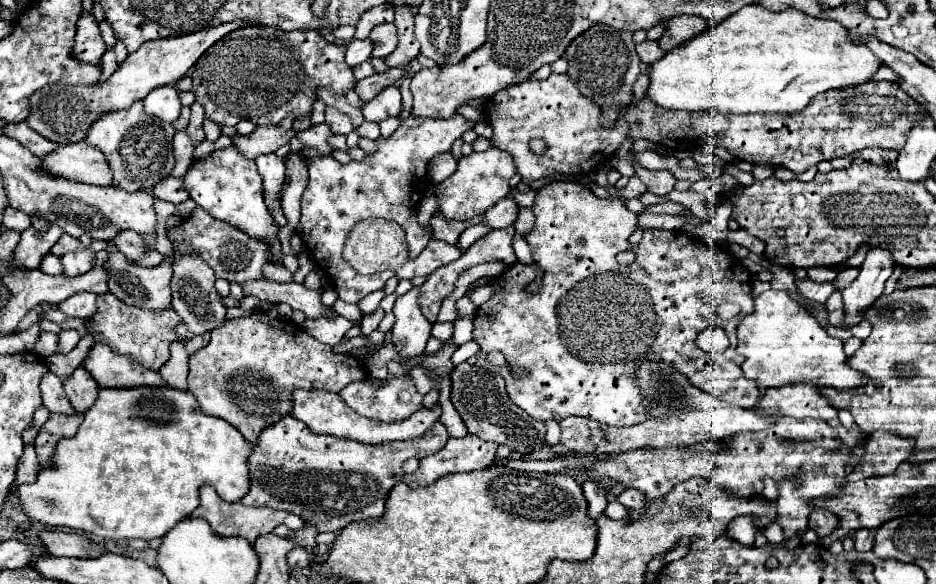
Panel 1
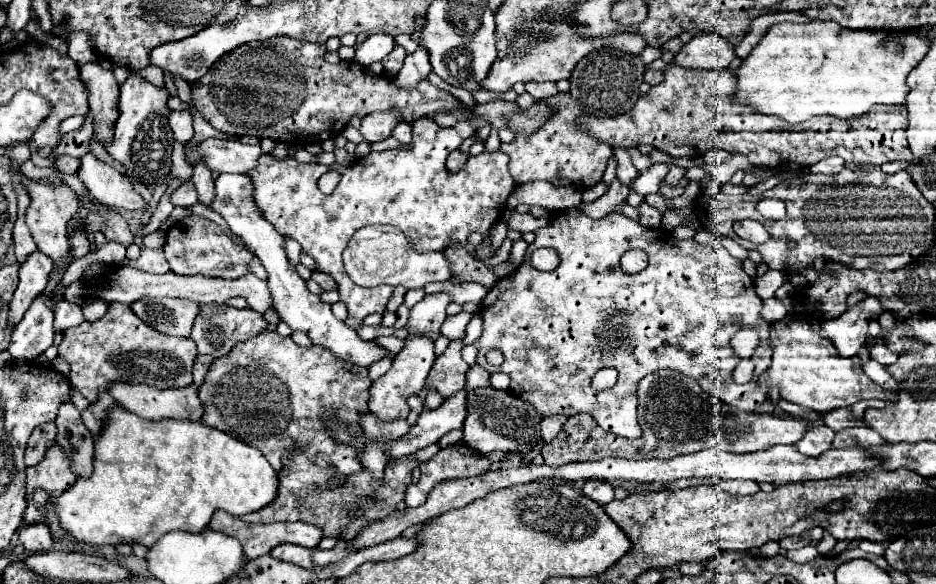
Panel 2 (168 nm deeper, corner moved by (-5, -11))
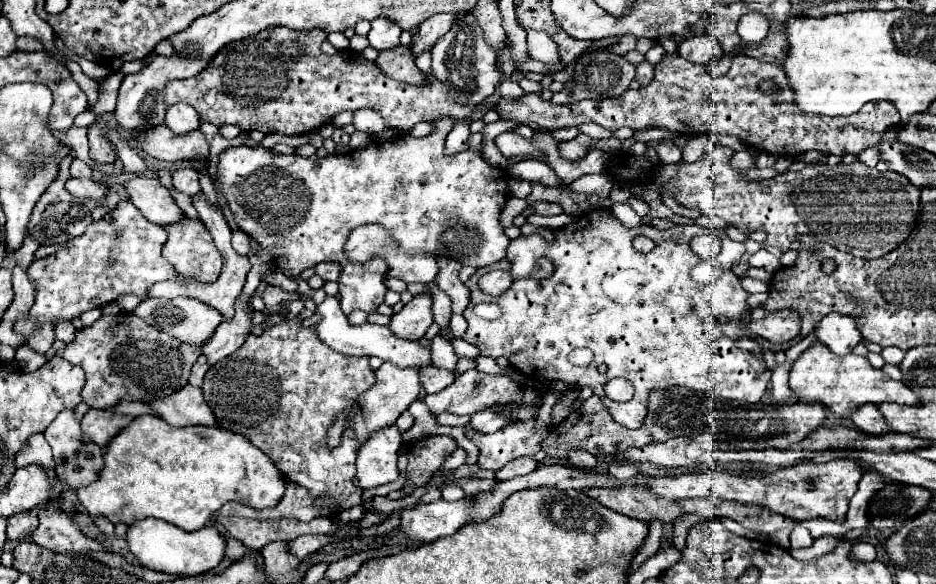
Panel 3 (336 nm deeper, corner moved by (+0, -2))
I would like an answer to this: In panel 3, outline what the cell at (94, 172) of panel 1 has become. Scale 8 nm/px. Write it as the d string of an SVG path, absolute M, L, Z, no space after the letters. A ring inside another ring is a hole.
M147 177L129 179L123 185L123 193L151 223L169 225L171 221L181 221L185 217L181 209L175 205L169 191L157 179Z

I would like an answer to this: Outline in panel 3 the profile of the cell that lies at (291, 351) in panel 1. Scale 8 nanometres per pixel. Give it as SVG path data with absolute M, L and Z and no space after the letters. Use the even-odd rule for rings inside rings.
M291 319L291 321L285 321L285 323L275 325L271 331L265 331L263 335L253 335L253 333L251 333L251 335L247 337L247 341L241 345L241 349L237 349L237 351L235 351L233 355L229 355L229 357L221 359L219 363L215 363L215 365L207 371L201 389L203 389L205 401L207 401L207 405L213 409L213 415L215 415L217 425L219 425L221 429L229 429L229 431L233 431L233 433L245 435L255 447L259 447L263 453L267 453L267 457L277 465L277 469L279 469L287 479L291 479L291 481L295 481L295 483L307 487L307 489L309 489L313 495L317 495L317 497L329 493L329 495L337 497L339 507L349 509L349 507L361 505L361 489L355 487L355 483L353 483L353 477L355 477L355 457L357 457L357 439L355 439L353 429L347 425L347 429L345 429L343 435L341 435L341 445L329 447L329 445L327 445L327 429L337 421L337 415L339 415L339 413L345 413L347 409L351 409L353 403L355 403L355 399L357 399L363 391L367 391L373 383L375 383L375 373L373 373L373 369L369 367L369 359L367 359L367 357L349 357L349 355L343 355L343 353L337 353L337 351L329 349L325 343L321 343L317 337L313 337L313 329L311 329L311 327L301 329L299 319Z

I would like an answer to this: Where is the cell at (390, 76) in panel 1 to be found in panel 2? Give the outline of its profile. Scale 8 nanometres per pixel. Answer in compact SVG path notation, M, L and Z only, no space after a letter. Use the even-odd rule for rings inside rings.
M422 46L408 54L404 60L402 70L396 76L396 84L402 88L412 88L416 86L420 80L424 80L430 74L432 66L430 66L430 56L426 54L426 50L422 50Z

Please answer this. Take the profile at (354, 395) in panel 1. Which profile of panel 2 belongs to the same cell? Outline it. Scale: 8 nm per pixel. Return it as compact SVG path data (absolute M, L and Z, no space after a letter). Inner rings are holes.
M362 414L362 430L366 436L366 448L362 450L362 466L374 474L374 478L383 478L390 454L386 454L386 442L402 438L410 426L406 420L380 422L374 414Z

